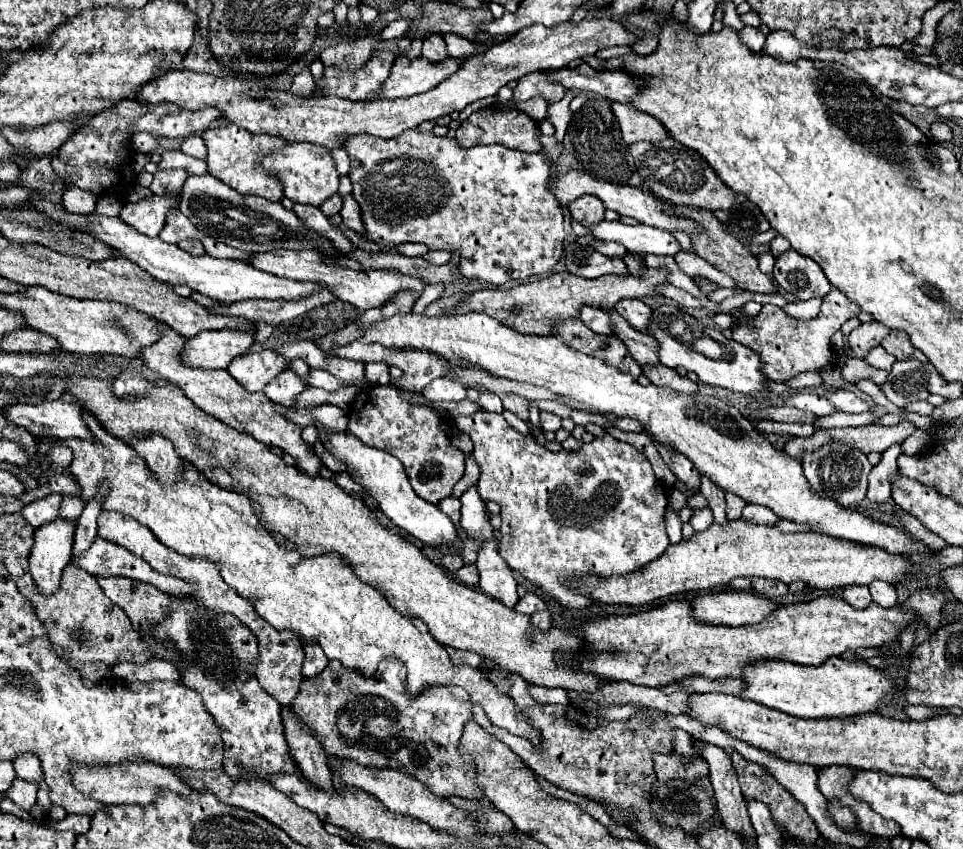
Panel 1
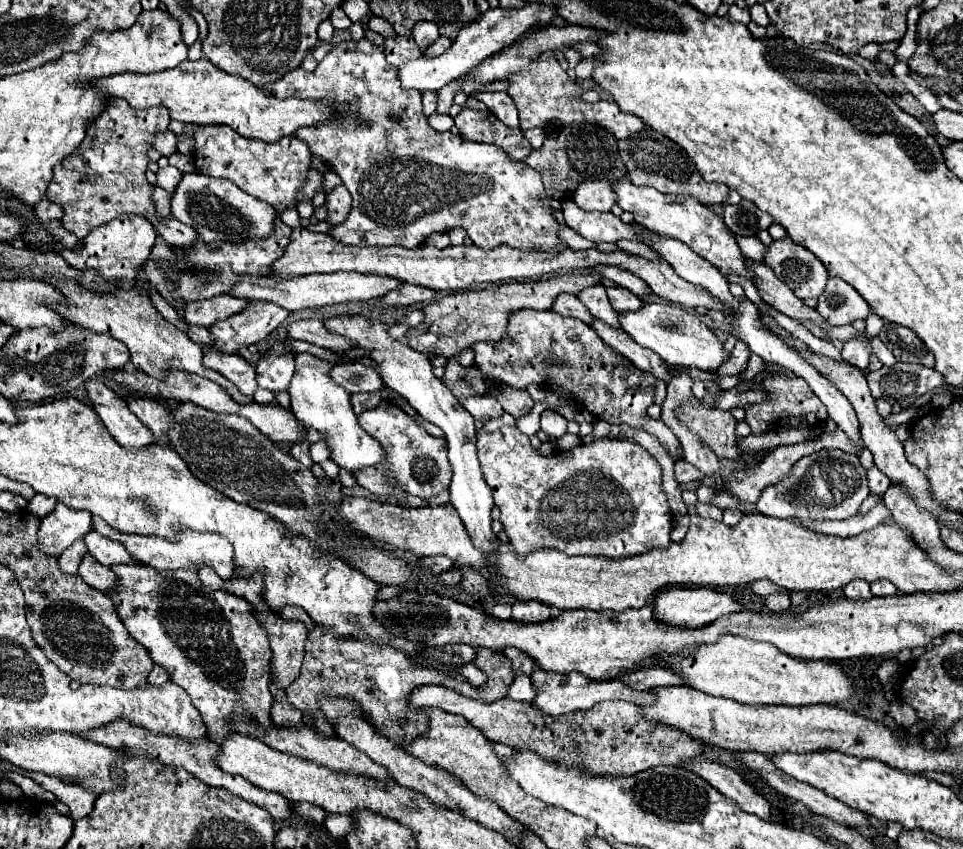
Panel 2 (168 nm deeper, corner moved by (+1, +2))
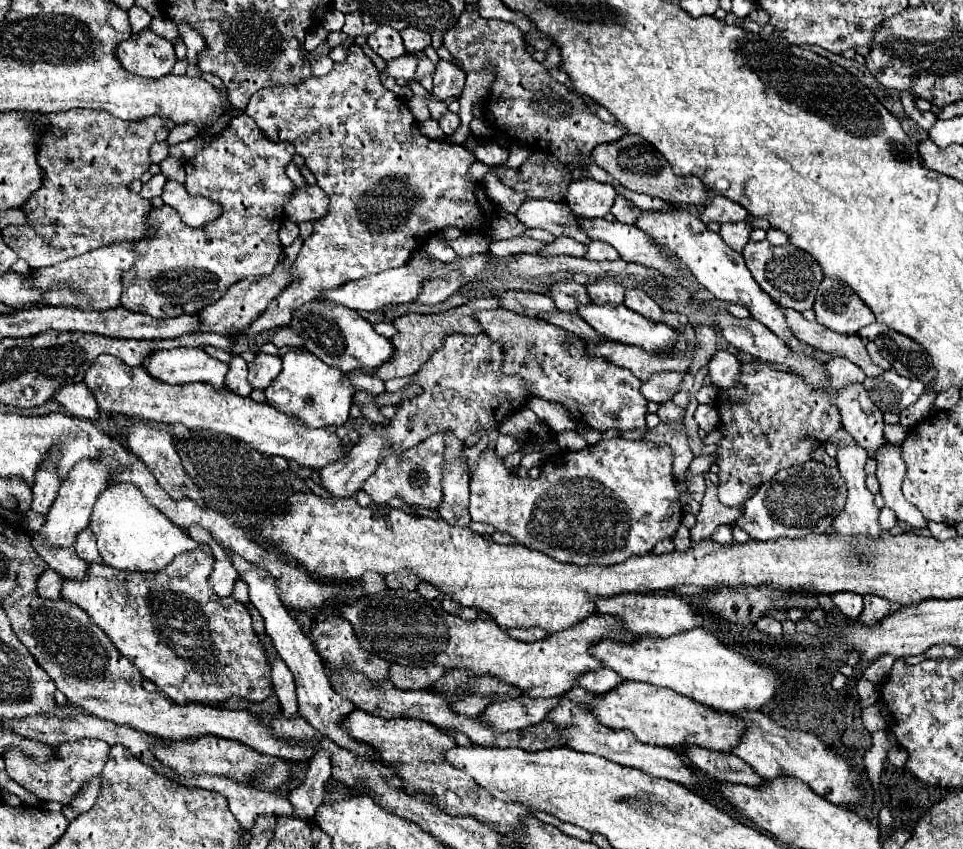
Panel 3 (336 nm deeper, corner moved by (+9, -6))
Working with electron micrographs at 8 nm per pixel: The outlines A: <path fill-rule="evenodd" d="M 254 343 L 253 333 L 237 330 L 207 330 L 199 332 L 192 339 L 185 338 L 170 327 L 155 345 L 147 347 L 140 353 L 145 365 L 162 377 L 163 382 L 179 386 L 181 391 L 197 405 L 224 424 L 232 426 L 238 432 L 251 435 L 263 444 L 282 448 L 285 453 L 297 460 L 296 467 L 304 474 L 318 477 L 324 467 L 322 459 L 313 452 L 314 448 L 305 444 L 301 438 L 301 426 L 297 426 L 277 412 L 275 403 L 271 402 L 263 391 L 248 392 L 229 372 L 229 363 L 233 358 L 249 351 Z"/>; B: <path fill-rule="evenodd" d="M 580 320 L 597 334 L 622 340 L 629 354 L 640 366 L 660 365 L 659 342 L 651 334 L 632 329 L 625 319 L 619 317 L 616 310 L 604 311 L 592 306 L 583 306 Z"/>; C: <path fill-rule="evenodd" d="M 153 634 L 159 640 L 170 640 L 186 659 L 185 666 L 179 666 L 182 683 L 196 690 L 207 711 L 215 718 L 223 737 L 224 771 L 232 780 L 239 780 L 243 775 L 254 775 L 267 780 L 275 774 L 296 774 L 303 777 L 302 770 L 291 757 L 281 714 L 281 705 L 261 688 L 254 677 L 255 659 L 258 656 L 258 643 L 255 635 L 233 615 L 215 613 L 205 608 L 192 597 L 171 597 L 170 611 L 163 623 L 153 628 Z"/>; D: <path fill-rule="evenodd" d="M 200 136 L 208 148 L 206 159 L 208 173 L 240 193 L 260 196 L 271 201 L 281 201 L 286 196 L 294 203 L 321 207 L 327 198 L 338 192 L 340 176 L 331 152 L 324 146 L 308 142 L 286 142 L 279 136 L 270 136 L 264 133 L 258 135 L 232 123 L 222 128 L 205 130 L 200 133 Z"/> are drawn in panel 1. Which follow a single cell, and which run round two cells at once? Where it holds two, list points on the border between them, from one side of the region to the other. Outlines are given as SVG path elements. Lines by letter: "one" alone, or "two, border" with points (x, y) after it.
A: two, border (188, 340), (179, 351), (179, 360), (182, 363), (191, 367), (225, 369)
B: two, border (609, 311), (608, 314), (613, 320), (616, 336)
C: one
D: two, border (286, 142), (282, 146), (267, 150), (255, 163), (265, 175), (279, 183), (284, 195)

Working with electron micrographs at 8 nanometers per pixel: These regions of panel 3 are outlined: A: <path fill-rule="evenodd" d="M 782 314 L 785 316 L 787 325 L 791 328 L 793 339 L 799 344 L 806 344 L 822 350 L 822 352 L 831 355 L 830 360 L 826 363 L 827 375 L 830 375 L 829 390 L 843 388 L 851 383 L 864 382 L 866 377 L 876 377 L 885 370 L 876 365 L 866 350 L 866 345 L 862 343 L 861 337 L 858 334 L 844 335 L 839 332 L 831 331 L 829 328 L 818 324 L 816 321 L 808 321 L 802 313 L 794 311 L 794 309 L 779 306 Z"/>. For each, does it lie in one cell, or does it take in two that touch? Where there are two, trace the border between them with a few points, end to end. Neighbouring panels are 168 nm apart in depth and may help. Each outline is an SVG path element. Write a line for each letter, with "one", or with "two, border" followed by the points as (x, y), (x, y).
A: two, border (831, 357), (841, 356), (853, 361), (866, 376)

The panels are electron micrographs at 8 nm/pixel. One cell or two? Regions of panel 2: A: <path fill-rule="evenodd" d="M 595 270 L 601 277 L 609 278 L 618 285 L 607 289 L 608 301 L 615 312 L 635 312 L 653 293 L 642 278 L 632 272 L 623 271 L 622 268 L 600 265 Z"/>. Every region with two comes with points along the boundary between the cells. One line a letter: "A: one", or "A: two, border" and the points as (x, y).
A: two, border (617, 286), (629, 289), (644, 300)

